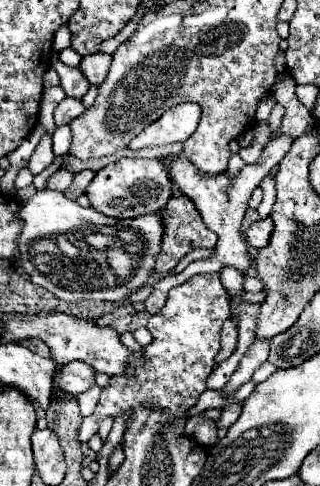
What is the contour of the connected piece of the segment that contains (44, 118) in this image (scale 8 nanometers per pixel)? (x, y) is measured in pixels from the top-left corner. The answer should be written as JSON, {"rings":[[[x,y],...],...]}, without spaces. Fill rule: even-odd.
{"rings":[[[60,86],[49,87],[43,90],[39,111],[39,122],[45,126],[47,132],[55,130],[53,112],[58,103],[65,98],[65,93]]]}

